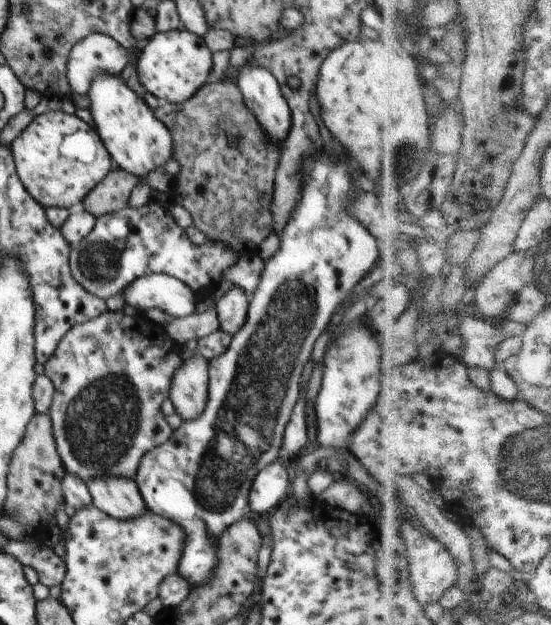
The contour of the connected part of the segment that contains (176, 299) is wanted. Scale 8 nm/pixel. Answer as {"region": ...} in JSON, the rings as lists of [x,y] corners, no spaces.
{"region":[[[161,272],[135,279],[120,294],[135,309],[145,311],[157,307],[174,318],[194,314],[200,299],[180,279]]]}

